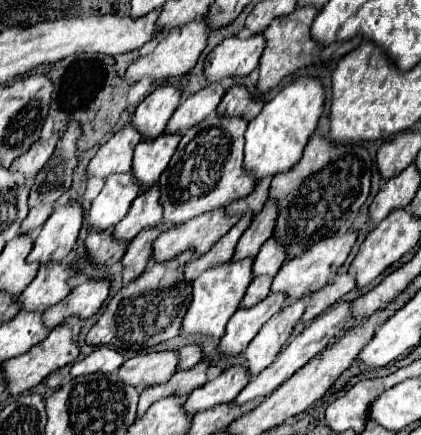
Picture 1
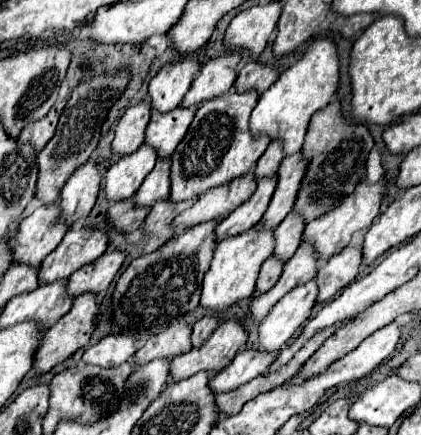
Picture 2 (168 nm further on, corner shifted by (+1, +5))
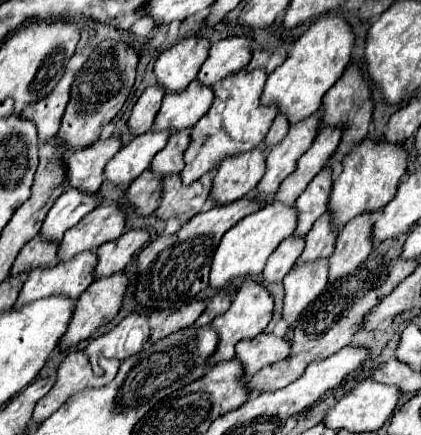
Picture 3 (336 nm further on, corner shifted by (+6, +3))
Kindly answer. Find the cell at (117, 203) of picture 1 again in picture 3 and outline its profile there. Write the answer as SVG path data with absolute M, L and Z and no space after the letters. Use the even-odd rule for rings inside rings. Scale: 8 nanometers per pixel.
M147 131L131 139L119 153L107 163L105 179L113 185L129 185L133 183L145 169L149 169L151 159L165 147L169 139L169 131Z

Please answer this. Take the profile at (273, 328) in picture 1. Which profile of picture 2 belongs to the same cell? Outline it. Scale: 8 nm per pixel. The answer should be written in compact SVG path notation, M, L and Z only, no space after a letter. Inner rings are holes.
M306 281L288 291L262 321L260 347L266 351L280 351L294 331L310 317L316 297L318 285L314 281Z

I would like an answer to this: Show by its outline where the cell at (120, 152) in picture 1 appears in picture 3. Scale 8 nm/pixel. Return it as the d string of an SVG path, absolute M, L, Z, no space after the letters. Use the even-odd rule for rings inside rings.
M157 85L147 87L139 95L139 99L137 99L137 103L129 115L129 121L127 121L127 129L133 137L141 135L153 127L153 119L161 107L163 95L165 95L165 91L161 91L161 87L157 87Z

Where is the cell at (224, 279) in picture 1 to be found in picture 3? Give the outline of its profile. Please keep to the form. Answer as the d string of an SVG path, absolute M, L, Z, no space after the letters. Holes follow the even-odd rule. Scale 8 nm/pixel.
M267 203L253 215L247 215L245 219L241 219L241 223L237 223L223 235L213 255L209 287L215 291L221 291L221 289L227 289L229 283L233 283L235 279L261 275L267 257L277 249L277 245L283 239L287 239L295 231L295 225L297 225L295 207L287 207L281 203Z

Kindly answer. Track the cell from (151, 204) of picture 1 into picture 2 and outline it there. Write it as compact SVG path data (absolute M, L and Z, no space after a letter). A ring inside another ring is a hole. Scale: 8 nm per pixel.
M158 157L156 167L148 173L144 183L134 195L136 205L152 207L156 201L166 199L170 193L170 159Z

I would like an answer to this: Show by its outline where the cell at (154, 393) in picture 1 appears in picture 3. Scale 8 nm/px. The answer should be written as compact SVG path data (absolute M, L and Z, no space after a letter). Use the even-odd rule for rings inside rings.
M247 279L243 281L241 289L237 291L231 307L227 309L227 313L223 313L221 317L213 319L211 327L215 329L217 337L219 337L219 343L217 343L217 349L215 353L209 357L209 365L215 365L215 363L221 363L221 361L231 361L235 357L235 345L241 341L241 339L251 339L251 337L257 337L269 323L271 319L271 311L273 311L273 299L271 295L267 293L265 287L261 287L259 283L255 283L253 279Z

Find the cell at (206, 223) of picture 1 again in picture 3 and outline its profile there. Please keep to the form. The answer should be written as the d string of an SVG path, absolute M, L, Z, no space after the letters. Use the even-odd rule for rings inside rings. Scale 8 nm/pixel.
M265 145L255 147L253 151L241 153L237 157L225 159L211 185L211 199L215 205L227 205L237 199L243 199L263 177L265 173Z

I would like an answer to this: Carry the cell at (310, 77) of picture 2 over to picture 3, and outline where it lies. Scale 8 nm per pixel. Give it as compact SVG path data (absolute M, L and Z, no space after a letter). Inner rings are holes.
M329 15L317 19L293 45L291 53L279 65L265 83L261 105L265 107L277 107L277 115L285 115L289 125L297 125L305 121L309 115L313 115L321 107L323 95L333 87L333 83L343 75L345 67L351 59L353 49L353 33L351 27L343 17Z

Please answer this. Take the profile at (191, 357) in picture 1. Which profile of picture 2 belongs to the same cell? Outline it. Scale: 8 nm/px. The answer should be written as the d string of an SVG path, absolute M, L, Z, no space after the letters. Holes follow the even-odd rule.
M206 315L206 317L198 319L192 329L192 345L194 347L202 345L202 341L206 341L206 337L210 337L210 333L218 327L218 321L220 319L216 315Z

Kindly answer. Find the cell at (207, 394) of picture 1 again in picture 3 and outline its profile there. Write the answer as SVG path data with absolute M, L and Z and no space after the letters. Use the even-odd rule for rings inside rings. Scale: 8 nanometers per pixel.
M259 333L253 339L243 339L235 347L235 359L243 365L243 379L253 377L267 365L273 365L289 355L287 339Z

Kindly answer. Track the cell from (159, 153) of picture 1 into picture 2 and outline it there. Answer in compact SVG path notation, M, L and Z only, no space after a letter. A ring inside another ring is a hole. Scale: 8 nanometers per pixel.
M190 105L190 107L176 107L168 113L152 111L152 121L146 129L146 143L158 151L158 155L170 157L176 149L176 145L182 141L186 135L196 109L200 105Z

